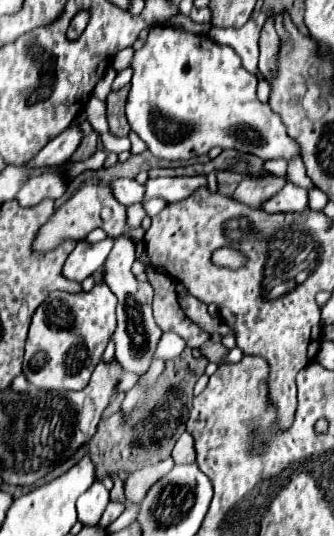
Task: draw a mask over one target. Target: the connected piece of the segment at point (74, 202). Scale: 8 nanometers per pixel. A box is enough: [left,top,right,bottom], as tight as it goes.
[33,184,143,254]

